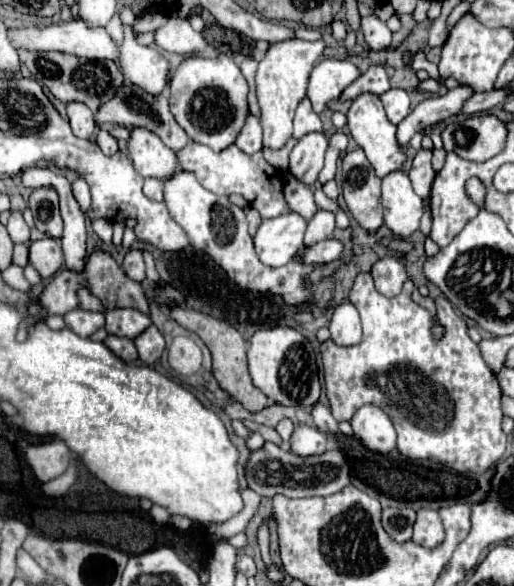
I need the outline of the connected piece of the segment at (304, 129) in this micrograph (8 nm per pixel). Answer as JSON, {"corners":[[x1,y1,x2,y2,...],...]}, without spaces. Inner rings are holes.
{"corners":[[303,99,301,105,297,107,297,113,295,113,295,119,293,119,293,137,301,139,307,133,319,133,319,131,323,131,323,121,311,109,309,99]]}

